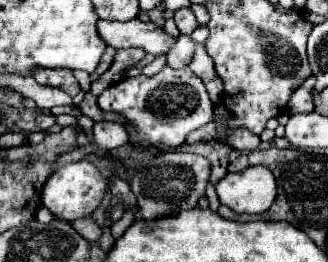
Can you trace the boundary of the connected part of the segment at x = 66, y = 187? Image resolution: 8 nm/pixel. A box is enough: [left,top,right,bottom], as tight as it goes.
[43,161,107,221]

